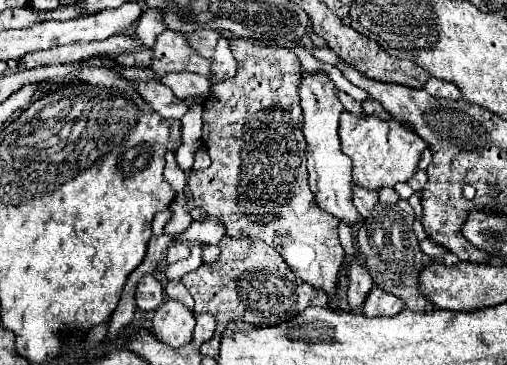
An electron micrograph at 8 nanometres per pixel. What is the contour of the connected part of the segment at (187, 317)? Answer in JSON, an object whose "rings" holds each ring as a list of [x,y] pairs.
{"rings":[[[167,299],[163,305],[155,309],[153,335],[173,349],[183,347],[193,339],[193,327],[195,327],[193,313],[179,301]]]}

